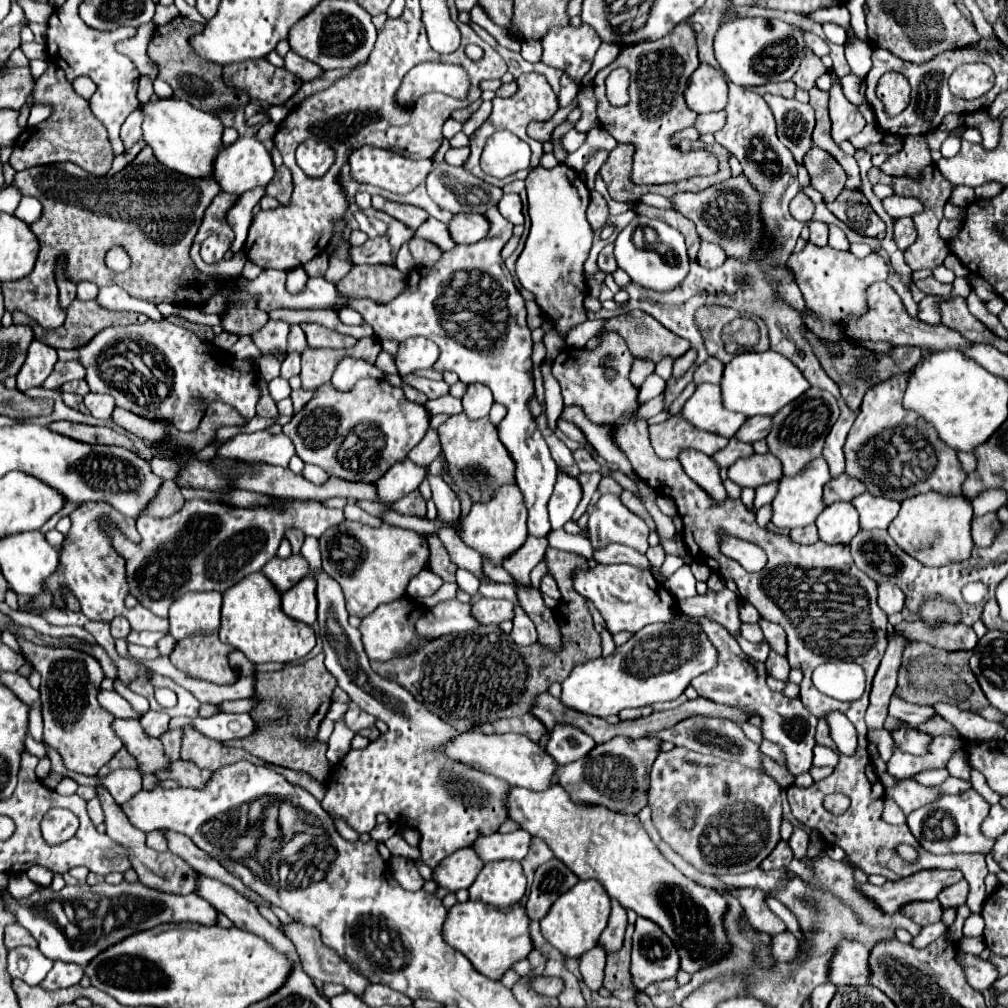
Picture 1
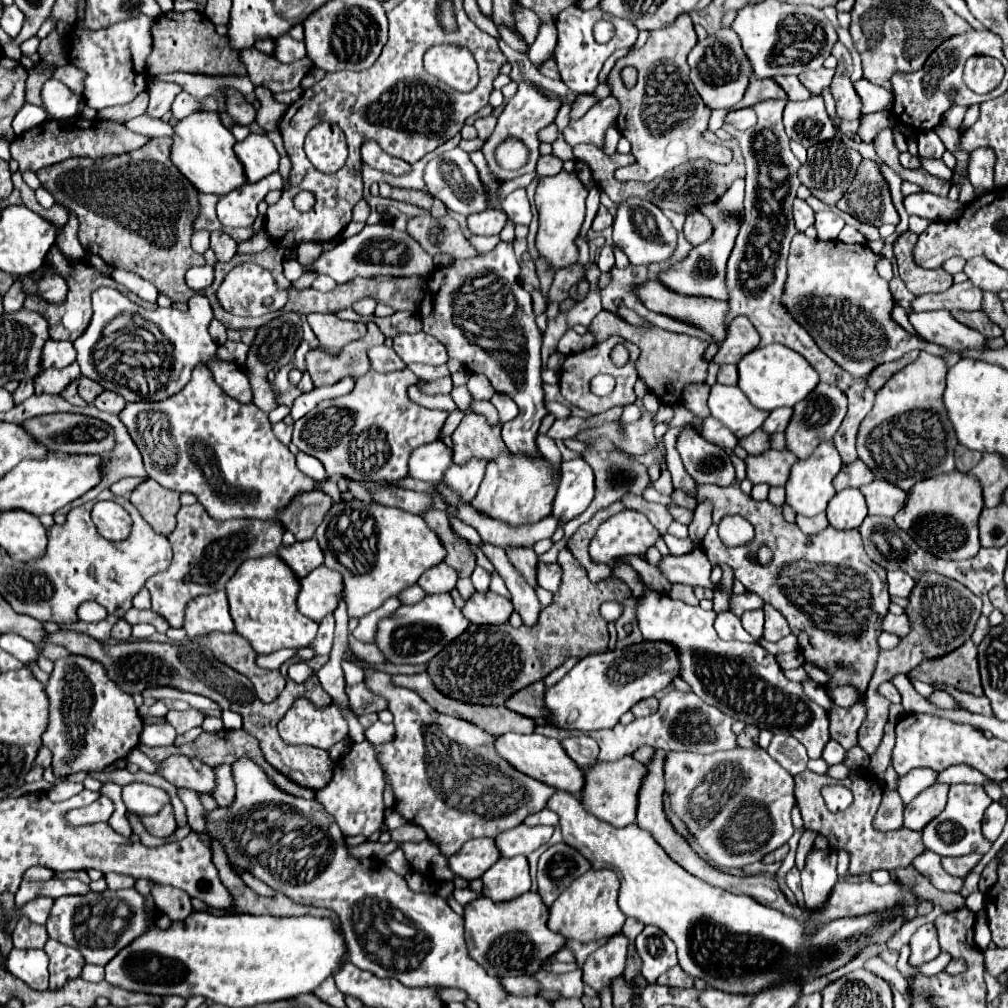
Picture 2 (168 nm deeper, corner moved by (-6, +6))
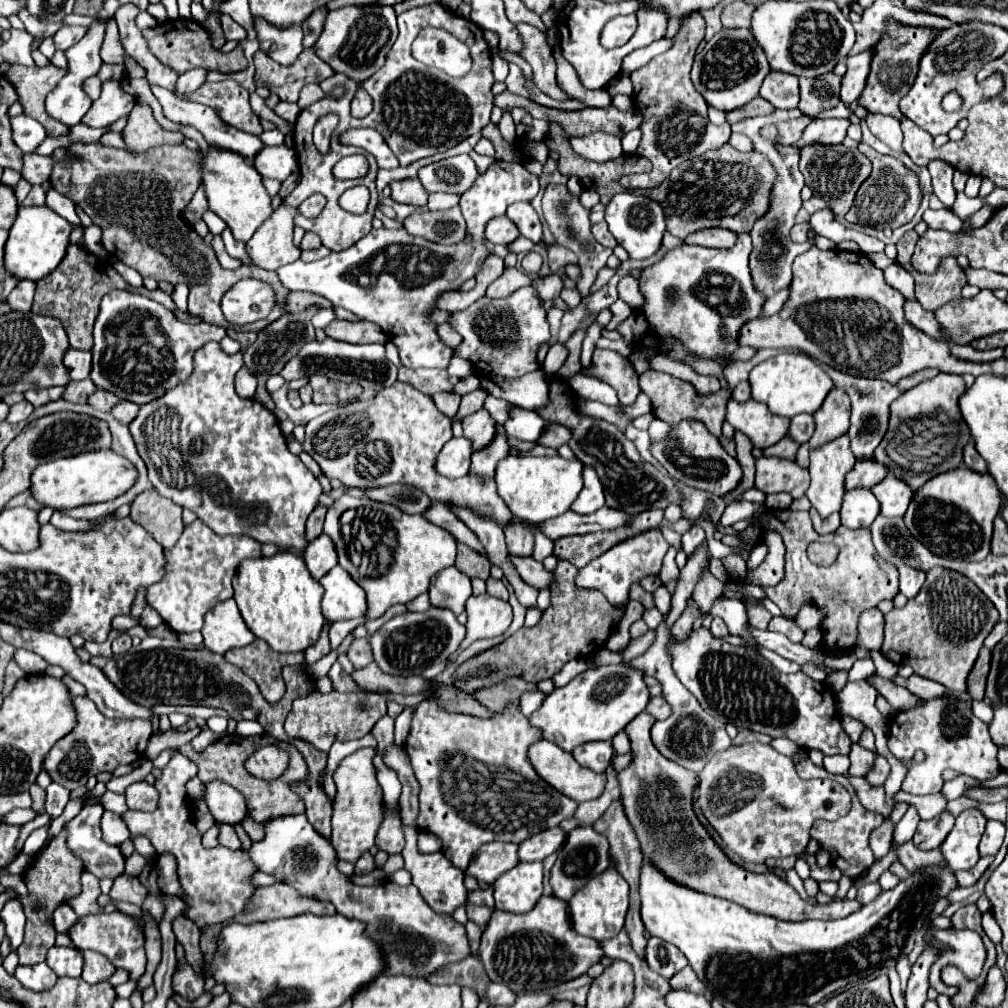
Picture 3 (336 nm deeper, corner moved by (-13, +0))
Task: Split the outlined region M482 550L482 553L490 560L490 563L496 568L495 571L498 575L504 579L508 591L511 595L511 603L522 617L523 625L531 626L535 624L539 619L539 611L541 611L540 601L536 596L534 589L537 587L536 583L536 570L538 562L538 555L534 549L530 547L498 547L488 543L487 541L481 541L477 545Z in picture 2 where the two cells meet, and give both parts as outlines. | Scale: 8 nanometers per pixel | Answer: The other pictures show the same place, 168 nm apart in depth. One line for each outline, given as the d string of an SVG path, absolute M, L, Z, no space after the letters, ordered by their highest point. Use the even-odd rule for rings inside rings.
M481 540L477 546L494 565L498 575L504 579L503 581L510 591L511 603L515 611L522 617L523 625L531 626L538 622L541 606L534 591L535 588L530 586L518 569L510 563L505 548Z
M505 547L505 551L510 563L518 569L530 586L536 588L536 570L539 562L534 549L530 547Z

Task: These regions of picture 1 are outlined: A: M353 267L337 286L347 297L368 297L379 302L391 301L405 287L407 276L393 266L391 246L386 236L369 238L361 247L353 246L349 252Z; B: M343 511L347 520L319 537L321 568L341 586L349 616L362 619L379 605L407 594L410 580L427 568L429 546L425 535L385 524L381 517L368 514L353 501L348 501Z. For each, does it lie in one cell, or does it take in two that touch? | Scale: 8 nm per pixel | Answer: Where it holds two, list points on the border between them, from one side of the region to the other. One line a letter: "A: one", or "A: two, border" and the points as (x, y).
A: two, border (391, 263), (361, 263), (353, 266)
B: two, border (347, 520), (357, 521), (373, 527), (385, 524)

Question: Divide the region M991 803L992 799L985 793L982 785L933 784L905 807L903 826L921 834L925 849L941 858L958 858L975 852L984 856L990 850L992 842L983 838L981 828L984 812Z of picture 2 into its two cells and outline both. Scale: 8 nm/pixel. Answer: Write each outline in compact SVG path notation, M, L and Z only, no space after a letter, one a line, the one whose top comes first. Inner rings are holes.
M961 783L949 786L945 810L922 830L925 849L941 858L958 858L975 852L984 856L990 850L992 842L983 838L981 828L984 812L991 803L992 799L985 793L982 785Z
M933 784L914 798L903 811L903 826L907 830L917 831L919 834L925 830L926 825L938 818L945 810L949 785Z

